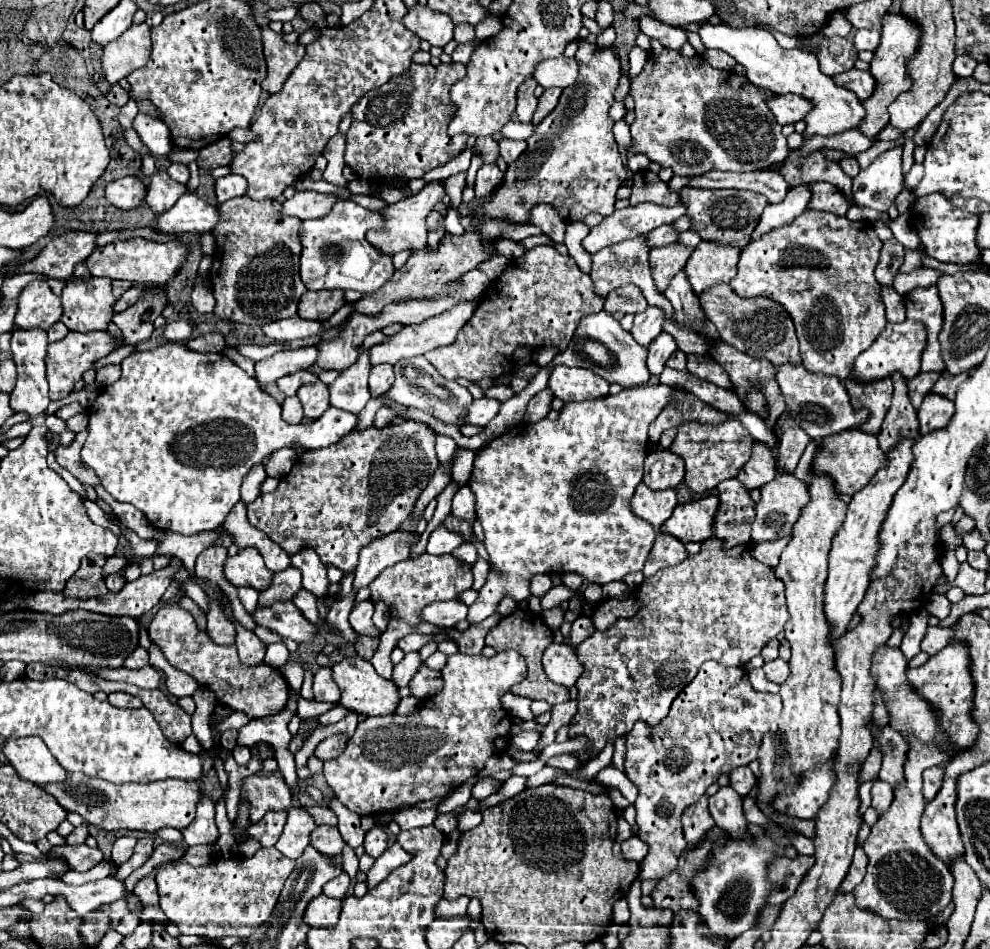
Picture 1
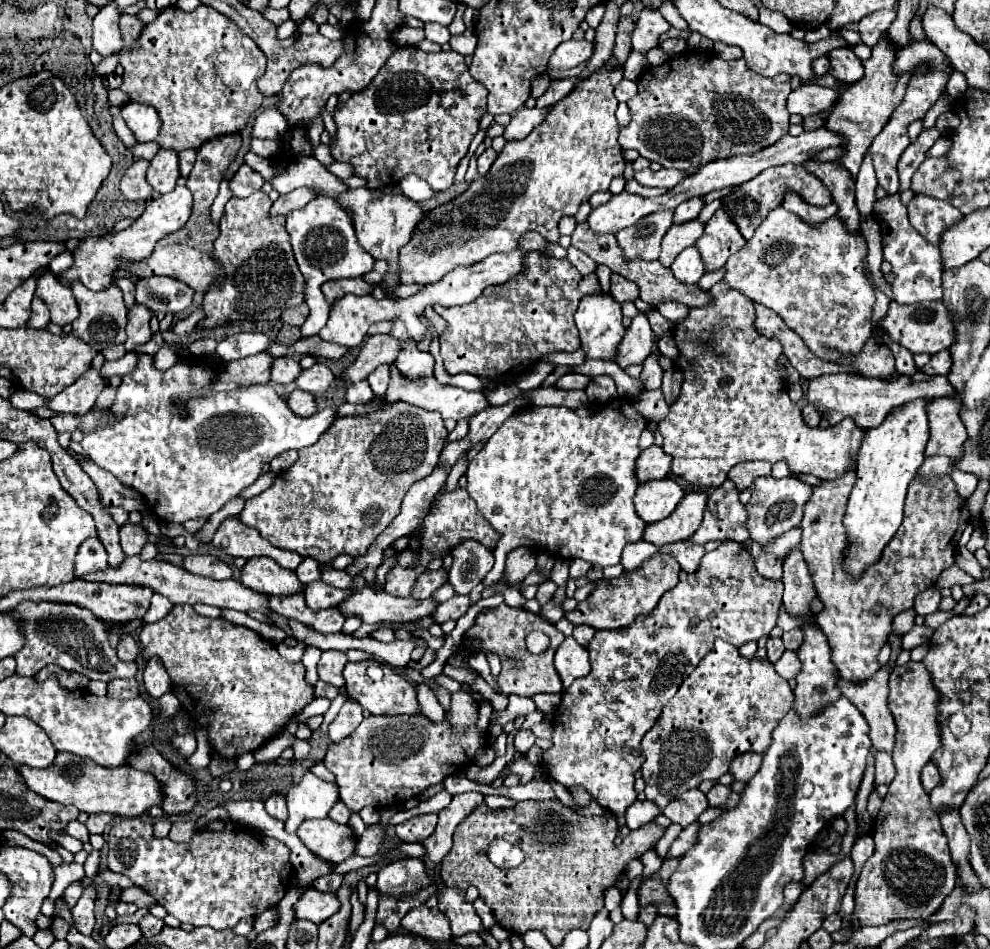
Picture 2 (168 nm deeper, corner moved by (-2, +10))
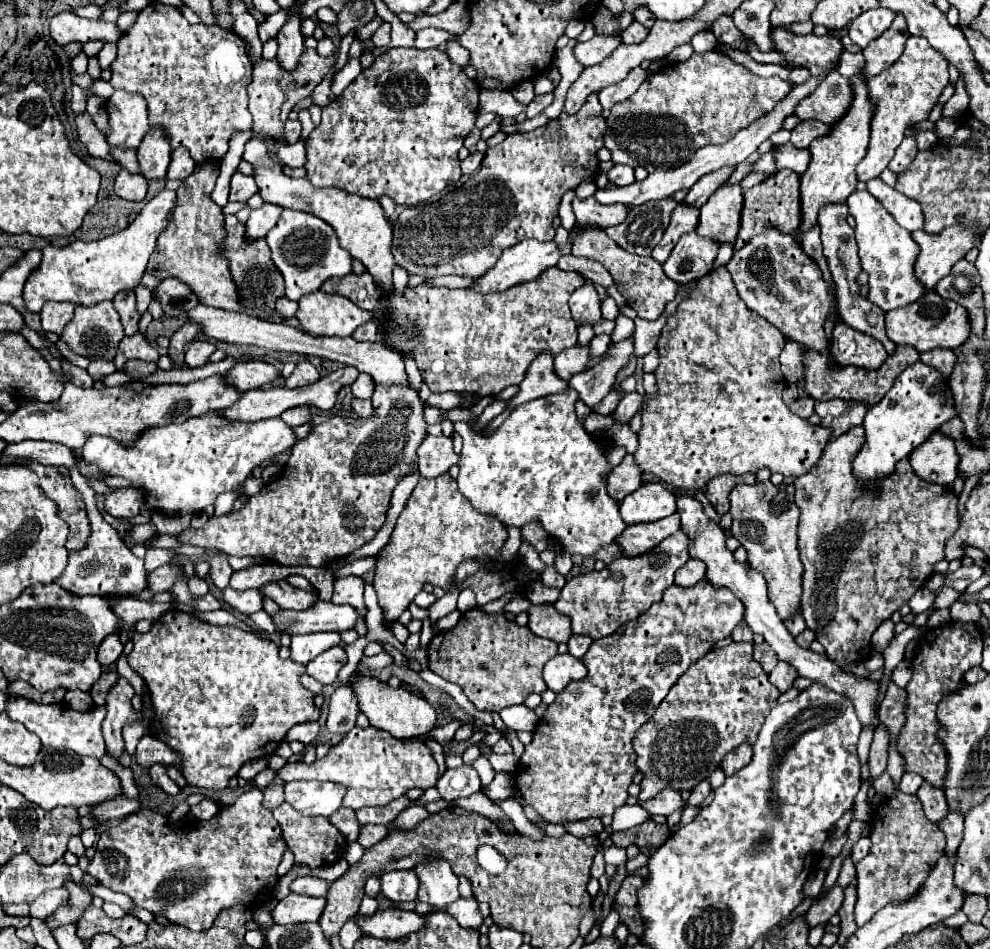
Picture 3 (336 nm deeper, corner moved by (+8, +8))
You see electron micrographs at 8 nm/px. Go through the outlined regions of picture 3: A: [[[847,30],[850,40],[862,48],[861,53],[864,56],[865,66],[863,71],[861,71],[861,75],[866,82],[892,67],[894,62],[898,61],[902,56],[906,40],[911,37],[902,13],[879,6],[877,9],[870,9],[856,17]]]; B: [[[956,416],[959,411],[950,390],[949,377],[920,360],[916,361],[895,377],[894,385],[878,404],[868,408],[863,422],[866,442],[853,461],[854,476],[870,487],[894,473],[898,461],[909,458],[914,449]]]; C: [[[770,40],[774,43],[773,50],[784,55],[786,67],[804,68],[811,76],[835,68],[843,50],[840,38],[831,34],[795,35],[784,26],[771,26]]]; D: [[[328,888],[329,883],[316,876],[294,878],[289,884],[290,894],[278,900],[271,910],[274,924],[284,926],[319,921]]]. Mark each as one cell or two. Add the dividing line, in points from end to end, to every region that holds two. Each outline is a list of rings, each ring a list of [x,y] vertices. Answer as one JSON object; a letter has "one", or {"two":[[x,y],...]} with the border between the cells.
{"A":{"two":[[897,13],[889,27],[876,39],[872,40],[863,50]]},"B":"one","C":"one","D":{"two":[[291,892],[308,896],[324,898]]}}

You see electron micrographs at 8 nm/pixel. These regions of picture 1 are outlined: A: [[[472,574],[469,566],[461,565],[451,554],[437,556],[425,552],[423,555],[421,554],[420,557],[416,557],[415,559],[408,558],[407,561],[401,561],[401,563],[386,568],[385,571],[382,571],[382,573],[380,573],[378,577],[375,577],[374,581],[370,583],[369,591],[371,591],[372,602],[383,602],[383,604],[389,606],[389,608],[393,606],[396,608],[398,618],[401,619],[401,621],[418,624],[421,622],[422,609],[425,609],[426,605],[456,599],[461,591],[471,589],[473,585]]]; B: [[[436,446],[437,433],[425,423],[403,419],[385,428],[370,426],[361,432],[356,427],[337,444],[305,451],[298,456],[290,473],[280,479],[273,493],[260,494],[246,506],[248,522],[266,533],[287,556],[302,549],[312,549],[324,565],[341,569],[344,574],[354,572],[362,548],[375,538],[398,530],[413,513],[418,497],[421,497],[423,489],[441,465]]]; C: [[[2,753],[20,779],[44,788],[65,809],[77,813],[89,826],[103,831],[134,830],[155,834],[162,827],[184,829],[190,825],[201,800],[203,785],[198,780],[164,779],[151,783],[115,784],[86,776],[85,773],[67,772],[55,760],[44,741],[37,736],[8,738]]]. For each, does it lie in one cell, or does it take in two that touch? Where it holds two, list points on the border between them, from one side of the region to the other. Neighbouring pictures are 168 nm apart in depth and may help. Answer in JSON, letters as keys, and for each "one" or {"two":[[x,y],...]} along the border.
{"A":"one","B":"one","C":{"two":[[67,772],[63,780],[57,783],[46,783],[43,787]]}}

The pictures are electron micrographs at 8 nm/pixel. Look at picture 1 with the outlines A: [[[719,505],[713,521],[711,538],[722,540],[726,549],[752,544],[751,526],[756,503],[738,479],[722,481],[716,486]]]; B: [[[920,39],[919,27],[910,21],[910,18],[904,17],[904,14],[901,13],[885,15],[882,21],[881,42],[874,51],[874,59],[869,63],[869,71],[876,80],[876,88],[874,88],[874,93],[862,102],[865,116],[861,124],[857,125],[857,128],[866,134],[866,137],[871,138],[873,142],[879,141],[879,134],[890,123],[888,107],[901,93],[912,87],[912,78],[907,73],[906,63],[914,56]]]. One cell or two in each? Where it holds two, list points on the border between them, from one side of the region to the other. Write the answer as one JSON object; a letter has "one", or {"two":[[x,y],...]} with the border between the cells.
{"A":"one","B":"one"}

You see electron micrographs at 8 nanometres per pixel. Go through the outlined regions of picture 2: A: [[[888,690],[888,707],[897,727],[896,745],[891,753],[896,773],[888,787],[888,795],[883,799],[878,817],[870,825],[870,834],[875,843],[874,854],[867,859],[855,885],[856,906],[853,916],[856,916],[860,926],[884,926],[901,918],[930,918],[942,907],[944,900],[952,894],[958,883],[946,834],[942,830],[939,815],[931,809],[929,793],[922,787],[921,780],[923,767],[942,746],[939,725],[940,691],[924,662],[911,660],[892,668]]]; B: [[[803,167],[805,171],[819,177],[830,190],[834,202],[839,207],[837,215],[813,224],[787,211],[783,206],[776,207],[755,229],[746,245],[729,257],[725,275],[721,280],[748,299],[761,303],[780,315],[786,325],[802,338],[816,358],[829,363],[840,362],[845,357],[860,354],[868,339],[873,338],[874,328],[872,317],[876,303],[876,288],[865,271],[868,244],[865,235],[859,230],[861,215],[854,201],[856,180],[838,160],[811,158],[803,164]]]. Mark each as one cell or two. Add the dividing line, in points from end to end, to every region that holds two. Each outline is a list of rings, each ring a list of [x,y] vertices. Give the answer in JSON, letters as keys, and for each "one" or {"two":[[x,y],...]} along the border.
{"A":"one","B":{"two":[[836,216],[841,218],[851,231],[858,230]]}}

